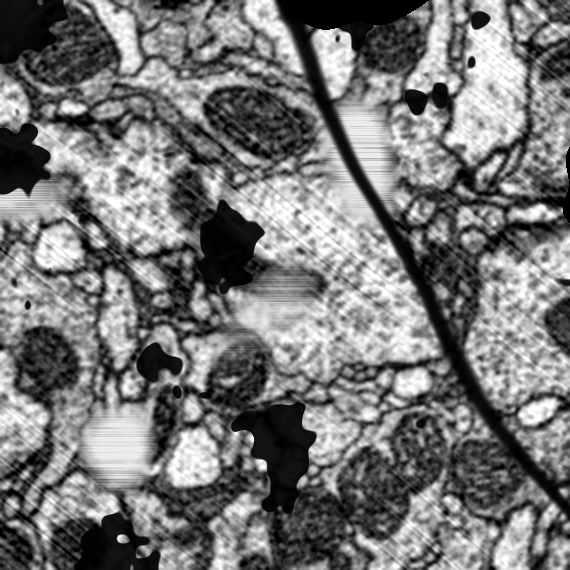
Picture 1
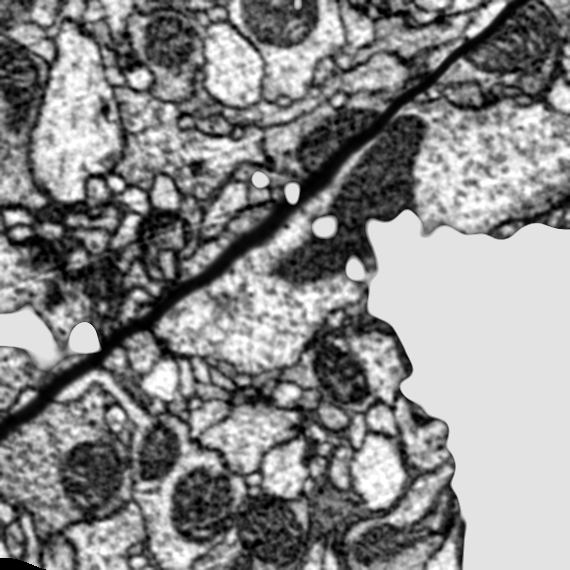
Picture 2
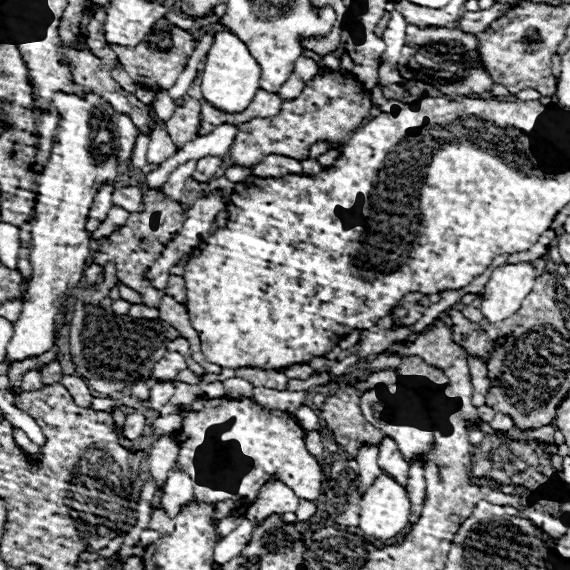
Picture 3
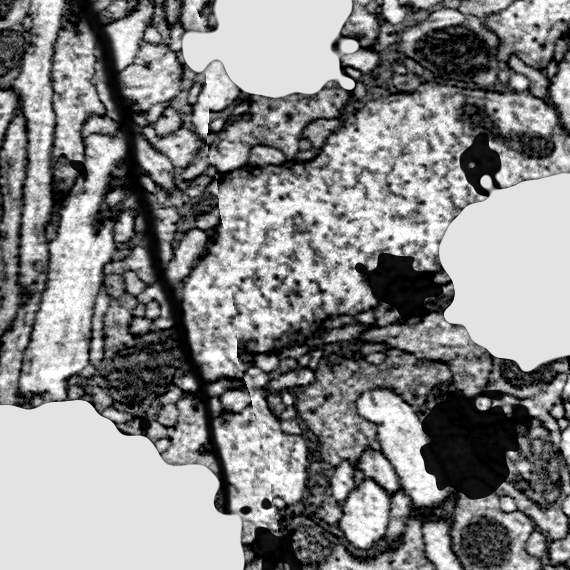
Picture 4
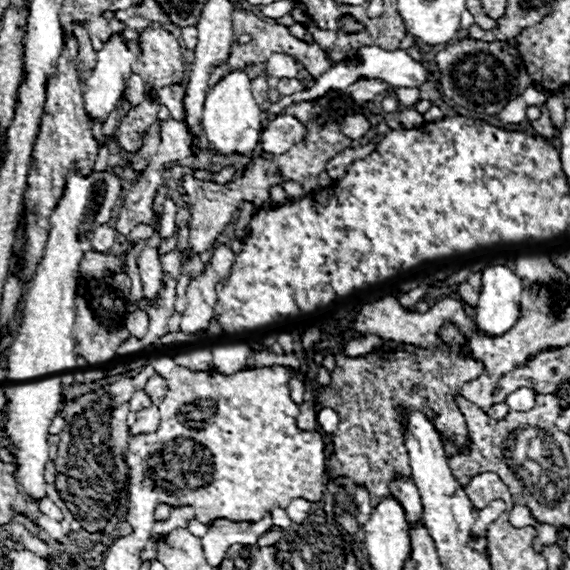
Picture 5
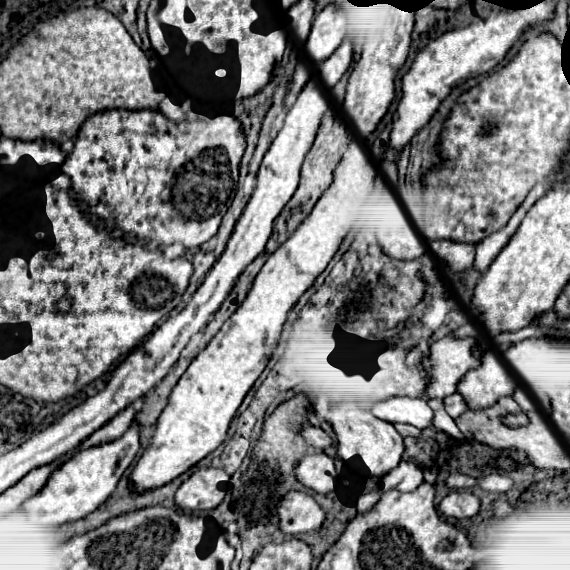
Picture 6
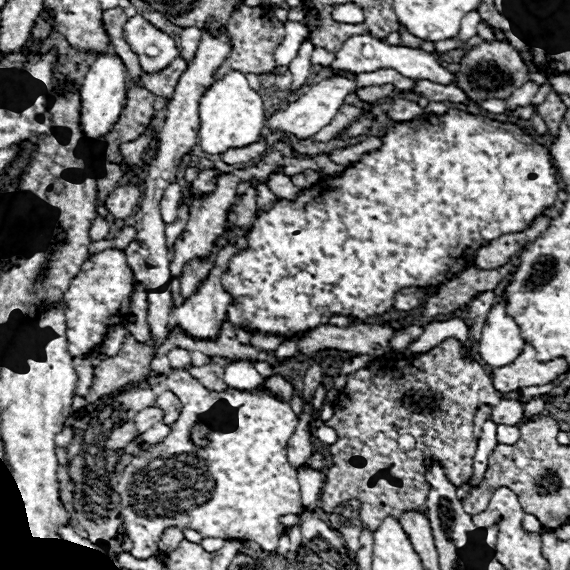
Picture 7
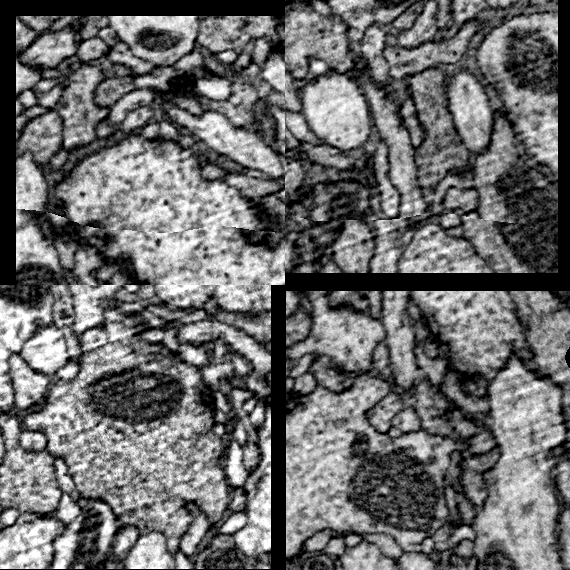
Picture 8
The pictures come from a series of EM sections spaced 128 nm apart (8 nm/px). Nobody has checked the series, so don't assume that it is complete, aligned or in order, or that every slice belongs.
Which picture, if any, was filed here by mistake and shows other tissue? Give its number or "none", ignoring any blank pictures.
6

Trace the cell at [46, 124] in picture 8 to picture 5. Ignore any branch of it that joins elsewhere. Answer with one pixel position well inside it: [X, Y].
[556, 108]

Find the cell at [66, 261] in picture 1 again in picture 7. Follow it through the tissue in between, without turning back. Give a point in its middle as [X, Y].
[502, 343]

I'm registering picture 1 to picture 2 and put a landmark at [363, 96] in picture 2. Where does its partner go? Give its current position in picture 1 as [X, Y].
[231, 76]

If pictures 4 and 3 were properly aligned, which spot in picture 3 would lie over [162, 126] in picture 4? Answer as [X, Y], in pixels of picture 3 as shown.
[175, 105]

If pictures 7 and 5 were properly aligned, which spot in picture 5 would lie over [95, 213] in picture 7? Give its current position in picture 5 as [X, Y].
[98, 227]

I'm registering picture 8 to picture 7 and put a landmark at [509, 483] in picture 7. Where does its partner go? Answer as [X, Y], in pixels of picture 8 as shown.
[35, 481]

